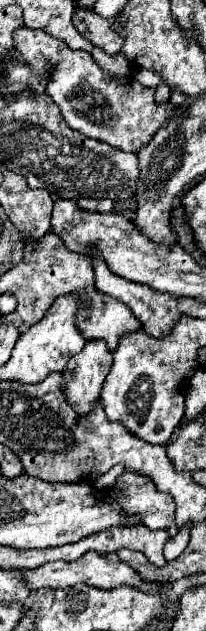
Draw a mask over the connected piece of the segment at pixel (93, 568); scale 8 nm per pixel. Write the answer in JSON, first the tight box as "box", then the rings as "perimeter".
{"box":[24,552,160,590],"perimeter":[[[86,552],[74,562],[48,562],[34,570],[24,570],[26,584],[30,588],[68,588],[78,582],[84,582],[88,586],[100,588],[100,590],[112,590],[116,586],[132,586],[138,590],[160,590],[160,582],[146,582],[142,580],[126,562],[122,562],[116,554],[100,554],[100,552]]]}

